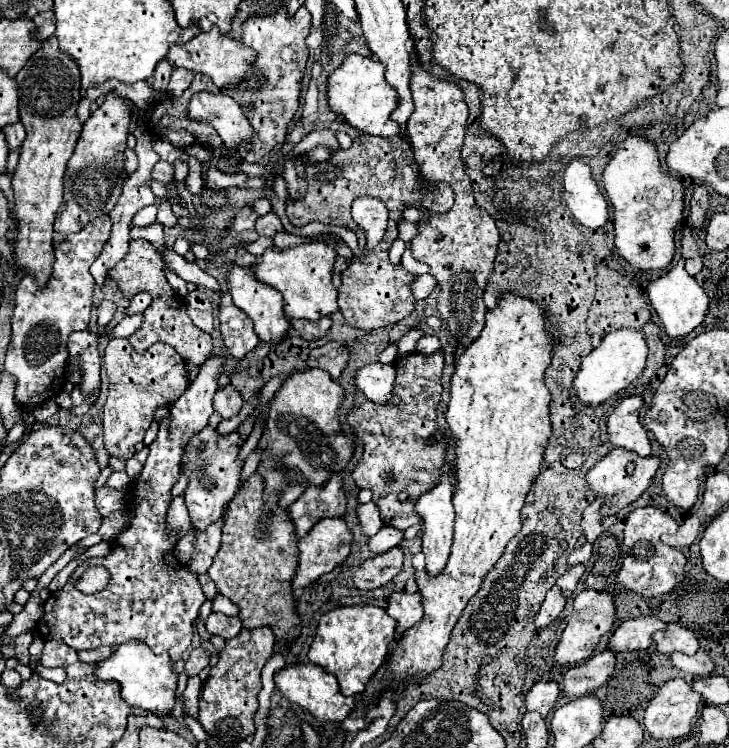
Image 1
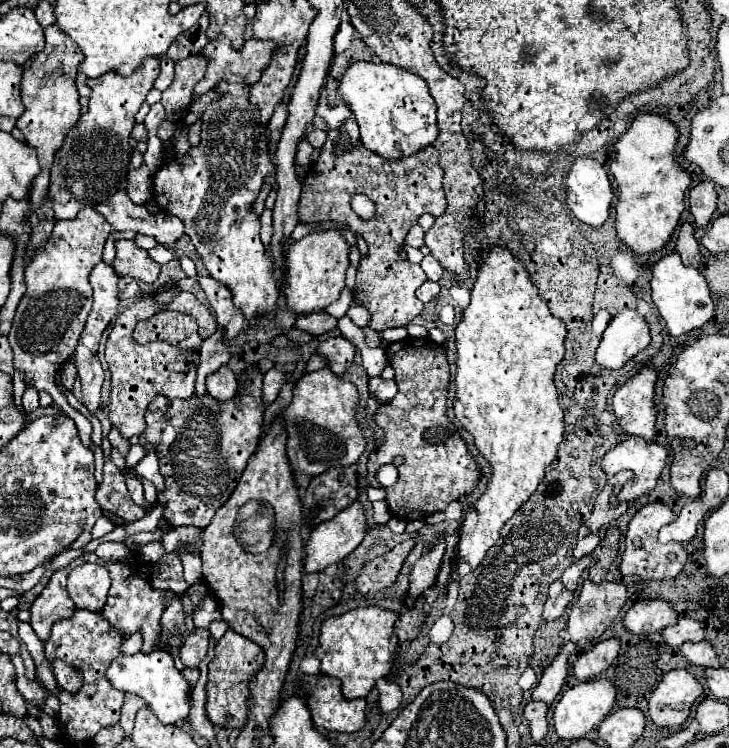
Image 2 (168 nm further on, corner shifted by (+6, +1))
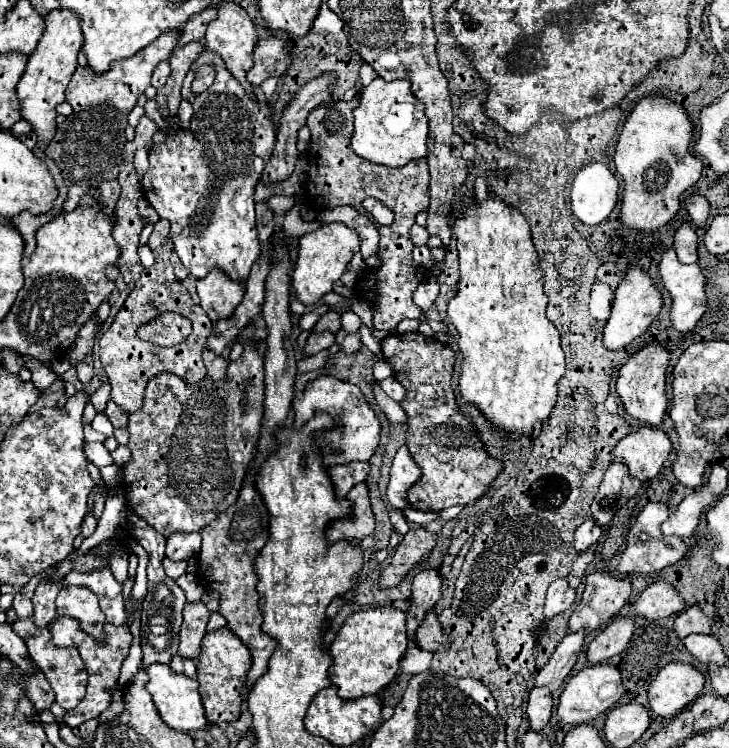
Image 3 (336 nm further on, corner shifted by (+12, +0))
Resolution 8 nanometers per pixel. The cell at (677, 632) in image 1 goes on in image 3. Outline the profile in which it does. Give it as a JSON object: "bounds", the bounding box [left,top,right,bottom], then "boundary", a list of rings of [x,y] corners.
{"bounds":[674,606,710,640],"boundary":[[[692,606],[692,608],[682,610],[676,616],[676,620],[674,620],[674,632],[676,632],[676,636],[680,640],[686,638],[692,632],[710,634],[710,622],[708,622],[708,618],[702,614],[702,610],[698,606]]]}

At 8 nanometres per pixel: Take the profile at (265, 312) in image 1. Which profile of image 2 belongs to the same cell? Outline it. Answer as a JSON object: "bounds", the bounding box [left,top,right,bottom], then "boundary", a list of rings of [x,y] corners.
{"bounds":[154,81,280,321],"boundary":[[[222,81],[216,87],[218,97],[212,101],[210,109],[202,115],[202,137],[196,147],[184,155],[182,161],[168,159],[162,167],[154,173],[154,201],[162,211],[168,211],[184,223],[184,231],[190,237],[192,245],[196,247],[204,267],[208,269],[210,277],[224,283],[232,295],[234,305],[242,309],[248,321],[254,321],[256,315],[272,317],[272,309],[276,309],[280,289],[276,267],[266,253],[266,247],[260,241],[260,219],[252,211],[252,203],[256,201],[260,187],[268,173],[274,171],[274,163],[268,157],[268,131],[266,125],[260,121],[258,107],[248,101],[248,87],[238,83]]]}

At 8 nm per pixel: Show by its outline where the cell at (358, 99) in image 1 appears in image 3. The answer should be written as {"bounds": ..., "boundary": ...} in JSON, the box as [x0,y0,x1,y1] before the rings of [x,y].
{"bounds":[352,78,428,168],"boundary":[[[374,78],[368,86],[362,88],[360,106],[354,110],[354,134],[352,134],[352,150],[374,162],[390,168],[398,168],[408,164],[410,160],[426,156],[426,138],[428,138],[428,118],[424,112],[424,104],[412,94],[412,86],[408,80],[392,80]]]}

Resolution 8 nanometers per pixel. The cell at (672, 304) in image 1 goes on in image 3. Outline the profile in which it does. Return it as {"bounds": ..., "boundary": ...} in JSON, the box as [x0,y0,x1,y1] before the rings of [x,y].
{"bounds":[658,248,706,332],"boundary":[[[670,248],[664,252],[658,274],[662,278],[662,286],[672,296],[670,322],[678,332],[688,332],[696,326],[696,322],[706,312],[706,296],[702,270],[698,264],[680,264],[676,252]]]}

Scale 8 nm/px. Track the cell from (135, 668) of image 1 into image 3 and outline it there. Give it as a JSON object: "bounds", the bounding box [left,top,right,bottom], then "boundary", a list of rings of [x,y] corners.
{"bounds":[146,664,208,732],"boundary":[[[152,664],[150,668],[146,668],[150,680],[146,684],[146,690],[152,696],[152,702],[160,714],[160,718],[174,730],[180,732],[190,732],[190,730],[200,730],[208,726],[208,720],[204,716],[204,706],[198,694],[198,680],[196,678],[188,678],[188,676],[180,676],[176,672],[170,670],[170,666],[166,664]]]}

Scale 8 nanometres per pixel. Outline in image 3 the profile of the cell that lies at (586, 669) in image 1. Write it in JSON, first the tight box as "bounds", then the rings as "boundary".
{"bounds":[586,618,634,664],"boundary":[[[616,618],[612,624],[606,626],[606,630],[602,630],[588,646],[588,652],[586,652],[586,660],[588,664],[600,664],[600,662],[606,662],[608,658],[620,654],[630,638],[634,634],[634,624],[632,620],[622,620],[622,618]]]}

